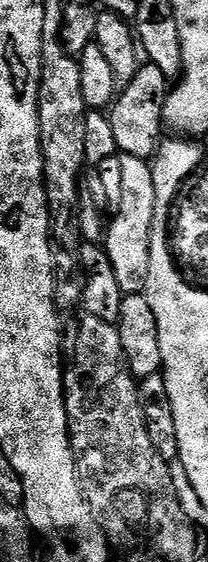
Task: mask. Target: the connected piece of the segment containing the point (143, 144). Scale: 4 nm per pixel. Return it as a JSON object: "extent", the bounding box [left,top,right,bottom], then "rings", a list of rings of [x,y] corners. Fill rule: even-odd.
{"extent":[110,62,170,161],"rings":[[[150,62],[141,63],[138,74],[129,84],[119,89],[110,108],[110,119],[114,130],[114,142],[125,156],[151,161],[160,150],[162,137],[166,132],[164,107],[168,101],[170,78]]]}

